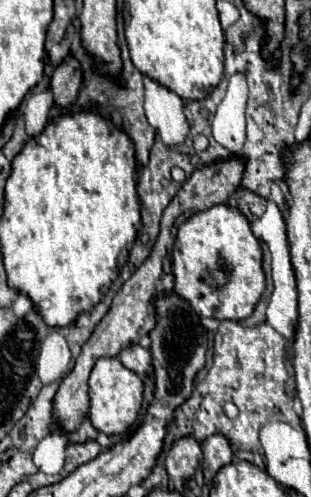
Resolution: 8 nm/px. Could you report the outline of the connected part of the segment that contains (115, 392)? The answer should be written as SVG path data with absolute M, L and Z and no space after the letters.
M100 357L90 373L90 389L88 389L88 397L90 397L88 417L92 425L106 435L124 433L136 421L136 415L142 407L142 393L144 393L144 385L134 371L128 371L116 357L112 359Z

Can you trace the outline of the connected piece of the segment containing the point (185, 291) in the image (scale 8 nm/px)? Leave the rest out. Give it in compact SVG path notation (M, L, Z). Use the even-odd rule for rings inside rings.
M214 205L206 211L196 213L186 223L180 225L174 251L172 251L172 271L174 271L174 291L190 303L190 307L200 317L216 317L216 319L232 319L242 321L252 315L260 295L266 289L266 277L262 271L262 247L254 237L248 219L228 205Z

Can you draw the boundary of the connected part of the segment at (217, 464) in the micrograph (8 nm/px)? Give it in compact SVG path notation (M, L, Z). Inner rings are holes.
M210 435L208 439L204 439L202 451L204 451L202 469L204 469L206 479L212 479L220 471L220 467L232 463L234 459L230 441L224 435Z

